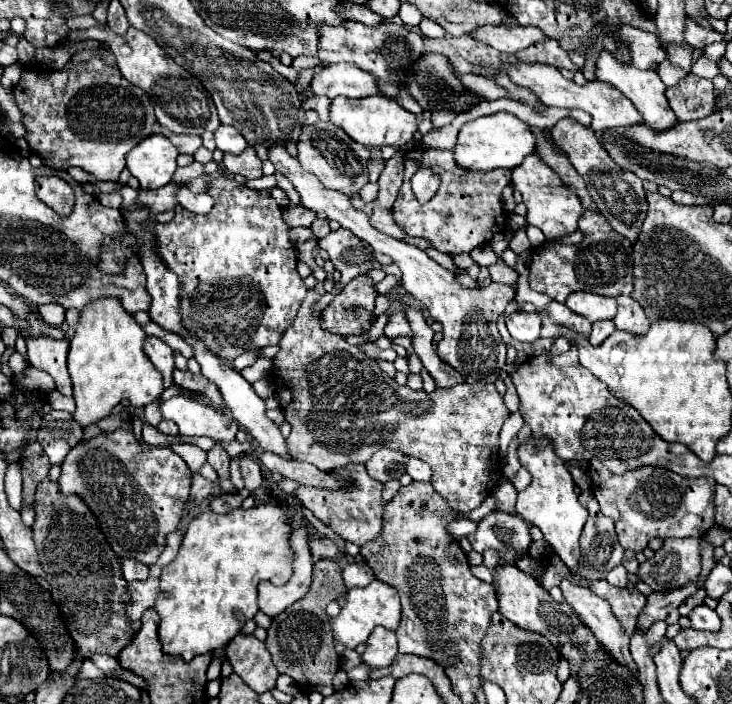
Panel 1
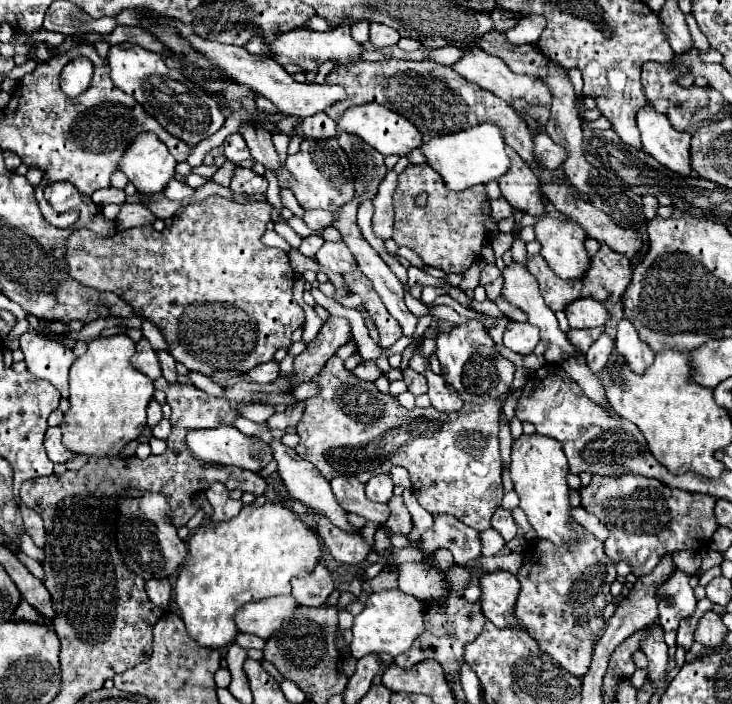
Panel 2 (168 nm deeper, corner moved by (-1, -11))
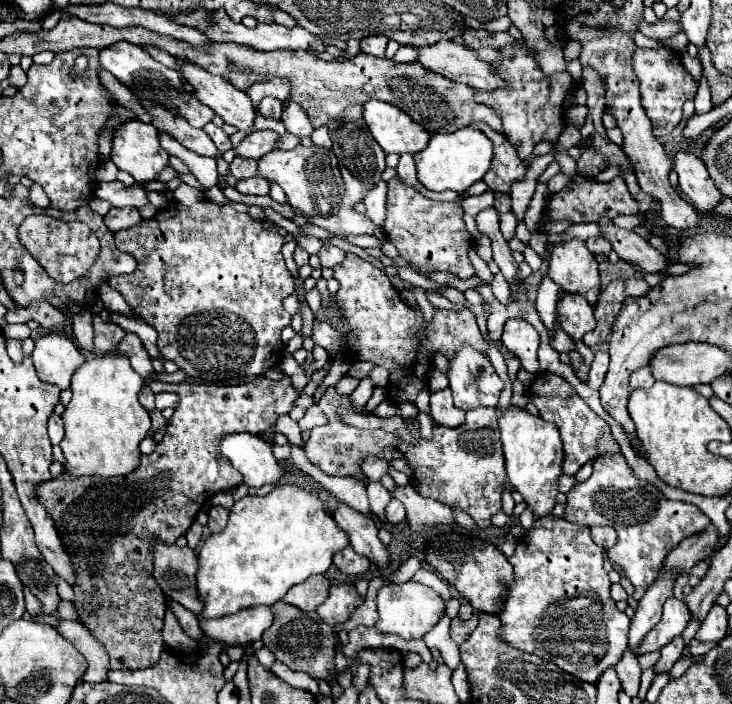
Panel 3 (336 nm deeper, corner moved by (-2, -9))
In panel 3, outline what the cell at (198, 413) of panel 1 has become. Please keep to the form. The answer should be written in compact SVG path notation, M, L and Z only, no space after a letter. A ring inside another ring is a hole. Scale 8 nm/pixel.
M229 433L219 441L219 451L243 475L247 487L277 483L281 477L281 465L273 457L271 445L259 435Z

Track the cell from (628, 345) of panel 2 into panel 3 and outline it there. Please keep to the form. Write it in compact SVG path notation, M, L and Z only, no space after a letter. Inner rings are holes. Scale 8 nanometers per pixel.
M641 367L635 373L631 373L631 387L651 387L655 383L655 377L651 373L651 367Z

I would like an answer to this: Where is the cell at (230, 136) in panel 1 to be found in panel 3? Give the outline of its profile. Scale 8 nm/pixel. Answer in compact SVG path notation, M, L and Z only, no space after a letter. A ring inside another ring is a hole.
M255 131L249 133L237 147L235 147L235 155L237 157L251 157L251 159L261 159L263 155L267 155L273 145L279 141L279 135L273 131Z

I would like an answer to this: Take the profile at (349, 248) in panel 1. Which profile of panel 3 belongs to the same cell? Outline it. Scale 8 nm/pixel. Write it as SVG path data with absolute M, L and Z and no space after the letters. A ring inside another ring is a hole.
M325 245L321 251L319 251L319 259L321 259L321 265L323 267L335 267L335 265L339 265L339 263L343 263L343 259L345 259L345 251L343 249L339 249L339 247L335 247L335 245Z

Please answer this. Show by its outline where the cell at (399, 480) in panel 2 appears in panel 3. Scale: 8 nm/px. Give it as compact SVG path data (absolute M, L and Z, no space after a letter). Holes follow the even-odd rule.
M369 461L369 463L363 463L363 473L365 473L371 481L379 481L383 475L389 473L387 461Z

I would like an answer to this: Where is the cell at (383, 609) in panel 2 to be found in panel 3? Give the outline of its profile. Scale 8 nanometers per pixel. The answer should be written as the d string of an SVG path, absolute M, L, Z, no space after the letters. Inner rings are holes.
M415 581L389 583L377 591L375 601L377 601L377 611L379 611L379 621L375 623L375 629L379 629L381 633L395 633L403 637L405 641L423 639L423 635L429 633L433 625L439 621L445 607L441 597L433 589Z

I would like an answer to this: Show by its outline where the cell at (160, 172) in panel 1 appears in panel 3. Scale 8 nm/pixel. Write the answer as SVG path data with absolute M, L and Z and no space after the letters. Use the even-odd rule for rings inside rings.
M133 119L127 125L123 125L123 129L119 129L119 133L115 133L111 161L121 171L127 171L129 175L133 175L137 183L149 183L149 181L155 181L159 177L159 173L169 165L169 153L159 145L159 135L153 125Z

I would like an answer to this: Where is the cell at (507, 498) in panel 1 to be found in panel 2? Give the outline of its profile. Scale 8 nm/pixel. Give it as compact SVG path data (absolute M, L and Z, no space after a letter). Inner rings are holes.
M502 507L496 509L496 513L494 513L494 517L492 517L492 527L502 533L504 541L514 539L514 537L518 535L518 527L516 527L516 523L514 523L514 519L512 519L512 513L506 511L506 509L502 509Z

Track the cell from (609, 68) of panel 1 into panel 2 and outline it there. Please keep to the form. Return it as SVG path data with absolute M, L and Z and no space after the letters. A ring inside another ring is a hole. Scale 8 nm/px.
M646 105L638 111L638 129L642 133L644 151L650 153L660 165L664 165L668 171L672 171L680 177L698 177L698 173L690 165L690 133L674 131L670 121L664 115L658 115L650 105Z

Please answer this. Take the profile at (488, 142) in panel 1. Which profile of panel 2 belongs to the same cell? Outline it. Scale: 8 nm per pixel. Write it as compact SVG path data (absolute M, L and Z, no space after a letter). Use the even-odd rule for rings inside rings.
M482 123L478 127L458 131L454 135L432 137L420 149L426 157L426 163L430 167L434 167L434 171L438 171L438 175L442 175L442 181L446 183L446 187L450 187L452 191L464 191L472 185L494 181L508 171L510 159L508 159L504 147L506 147L506 143L500 135L500 129L490 123Z

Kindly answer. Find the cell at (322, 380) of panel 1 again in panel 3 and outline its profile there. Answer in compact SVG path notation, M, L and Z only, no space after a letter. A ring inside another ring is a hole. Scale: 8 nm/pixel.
M335 387L325 389L323 397L319 399L319 407L327 417L327 423L311 429L311 437L303 445L303 451L307 459L323 473L335 477L353 477L355 481L365 483L367 477L363 475L361 463L367 457L377 457L387 461L393 469L405 473L409 477L409 485L417 489L421 497L437 499L445 505L465 511L481 529L491 527L491 517L501 509L501 491L507 485L495 407L469 409L465 423L459 427L435 425L431 439L421 437L419 421L403 419L405 429L417 437L417 445L409 445L407 441L401 441L397 435L383 429L357 429L347 425L339 411L349 409L357 413L357 407L349 395L337 393Z

